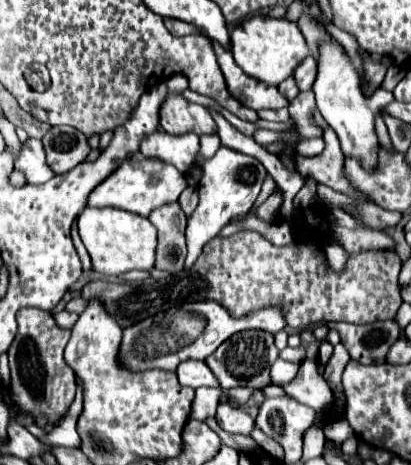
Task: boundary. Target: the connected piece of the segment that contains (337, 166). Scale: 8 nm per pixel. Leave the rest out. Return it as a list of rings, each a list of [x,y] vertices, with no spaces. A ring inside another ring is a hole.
[[[330,126],[326,128],[326,148],[324,148],[324,152],[320,156],[308,158],[308,164],[312,164],[312,168],[306,170],[308,178],[320,180],[320,184],[326,184],[326,186],[330,186],[334,190],[340,190],[340,192],[354,190],[354,188],[350,188],[348,180],[344,178],[344,172],[342,172],[344,154],[340,150],[338,136]]]

